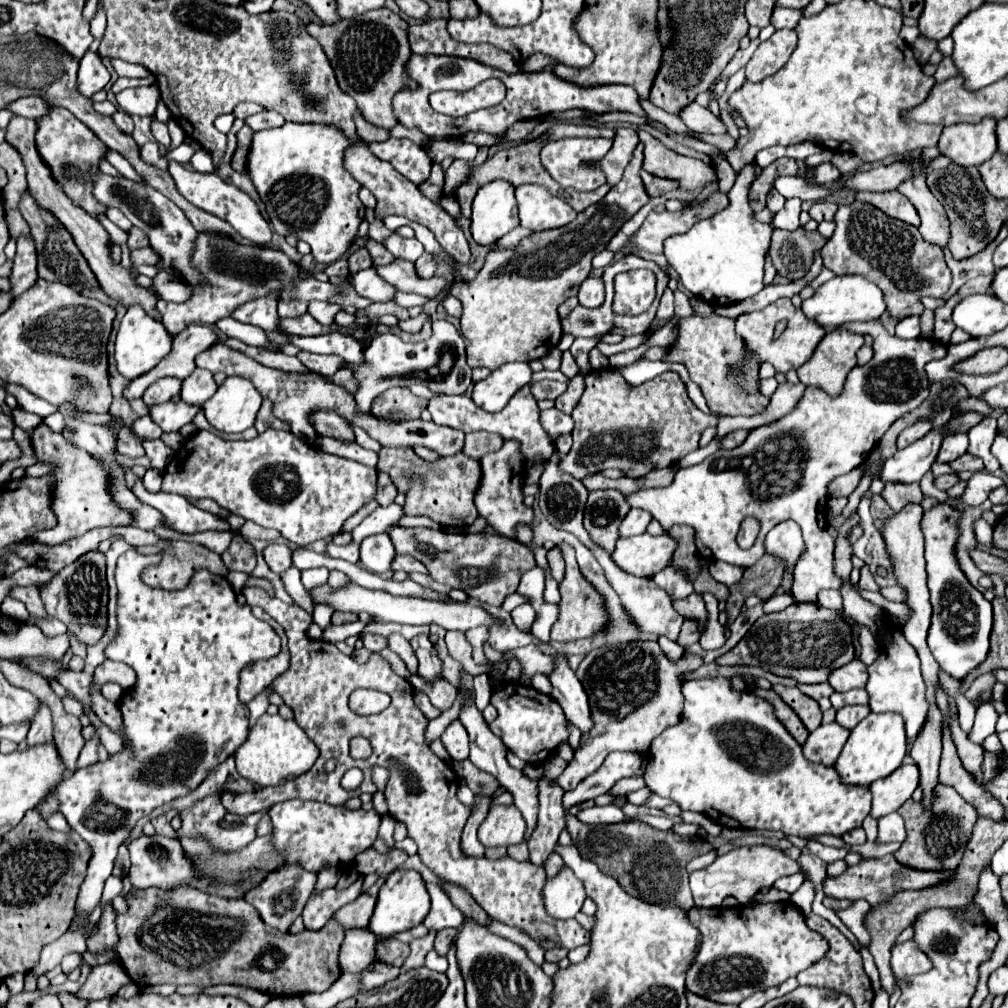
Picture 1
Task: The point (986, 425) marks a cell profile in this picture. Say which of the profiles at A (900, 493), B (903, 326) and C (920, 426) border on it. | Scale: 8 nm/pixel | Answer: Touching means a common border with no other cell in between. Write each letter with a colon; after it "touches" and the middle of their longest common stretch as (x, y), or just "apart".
A: apart
B: apart
C: apart

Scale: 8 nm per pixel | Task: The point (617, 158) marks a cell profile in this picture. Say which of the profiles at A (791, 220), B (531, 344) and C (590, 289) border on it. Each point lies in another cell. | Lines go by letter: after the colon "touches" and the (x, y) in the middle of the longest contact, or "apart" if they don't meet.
A: apart
B: touches (626, 165)
C: apart

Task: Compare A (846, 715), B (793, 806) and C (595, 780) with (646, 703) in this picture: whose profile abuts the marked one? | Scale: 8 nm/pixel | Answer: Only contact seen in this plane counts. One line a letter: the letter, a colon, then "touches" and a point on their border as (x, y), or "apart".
A: apart
B: touches (674, 723)
C: touches (601, 764)

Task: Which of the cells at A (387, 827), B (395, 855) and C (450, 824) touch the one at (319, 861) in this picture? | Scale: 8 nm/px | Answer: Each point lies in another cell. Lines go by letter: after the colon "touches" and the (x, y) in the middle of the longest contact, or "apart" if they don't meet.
A: touches (379, 826)
B: touches (359, 854)
C: touches (306, 800)

